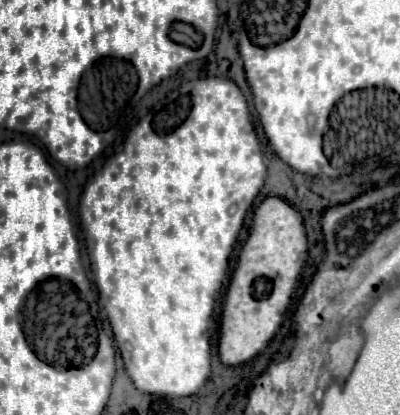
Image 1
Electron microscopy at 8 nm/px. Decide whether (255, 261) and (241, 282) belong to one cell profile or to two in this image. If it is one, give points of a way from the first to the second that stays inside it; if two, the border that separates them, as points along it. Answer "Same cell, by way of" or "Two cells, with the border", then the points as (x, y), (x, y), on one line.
Same cell, by way of (242, 270)

